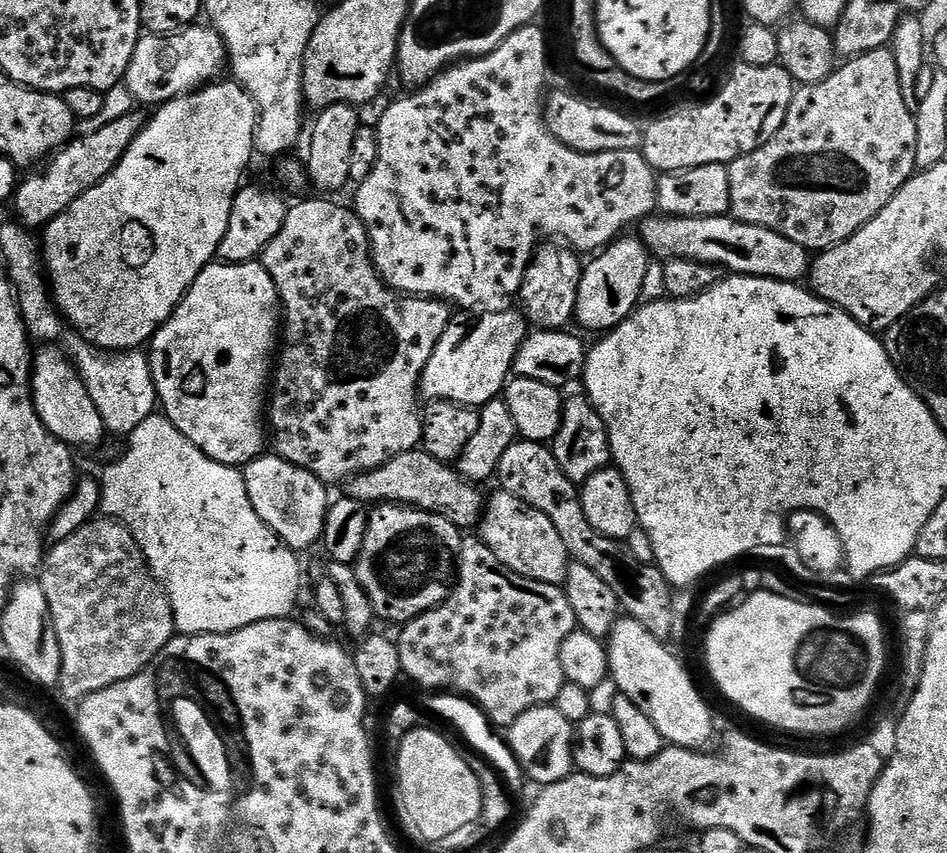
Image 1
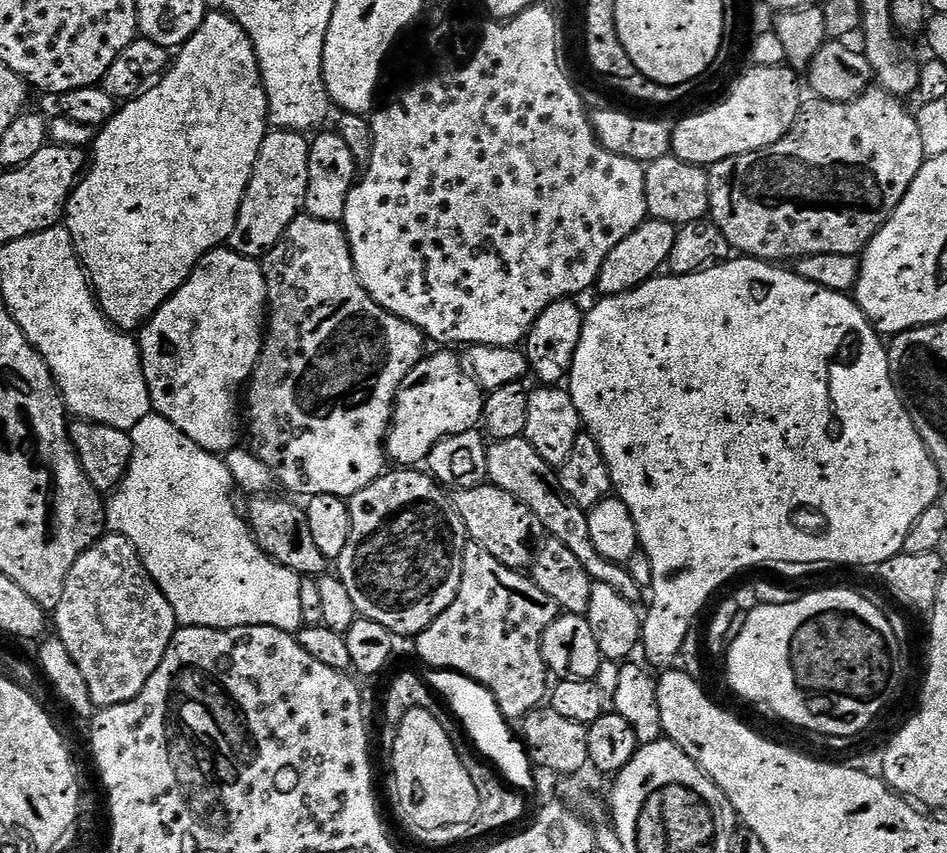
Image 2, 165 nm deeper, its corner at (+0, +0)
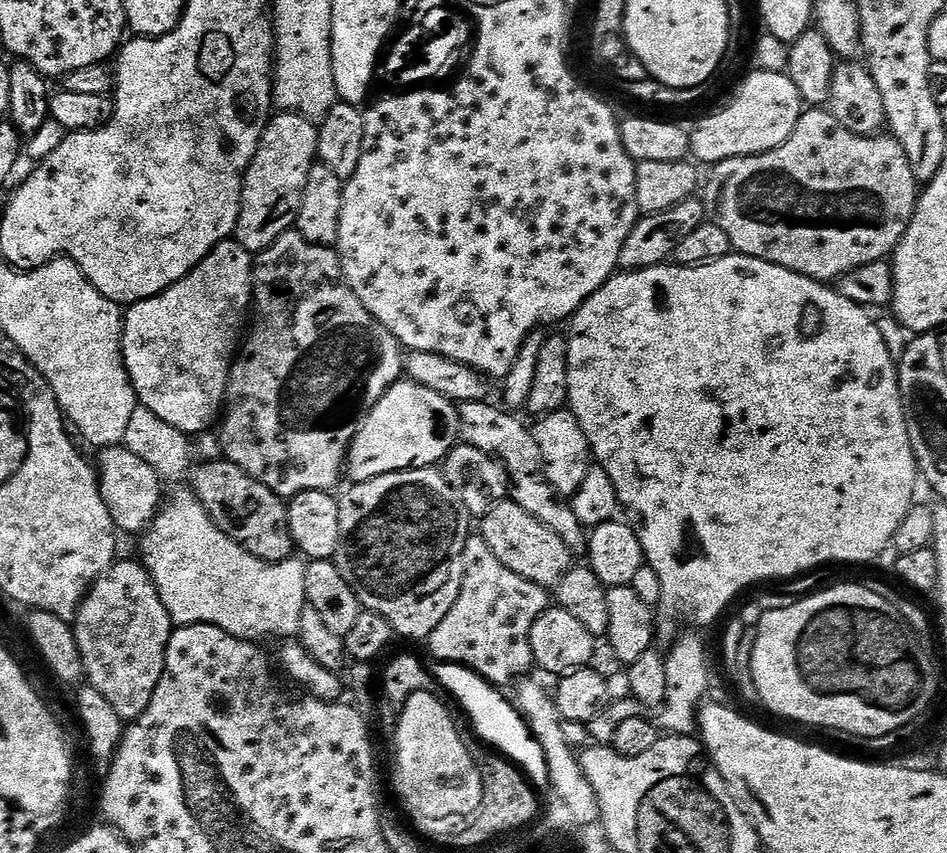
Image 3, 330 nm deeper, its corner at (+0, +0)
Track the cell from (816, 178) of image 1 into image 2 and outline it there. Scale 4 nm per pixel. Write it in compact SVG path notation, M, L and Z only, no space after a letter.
M879 86L869 87L868 91L862 93L856 100L843 104L842 102L830 102L819 98L811 101L813 104L805 103L792 123L791 130L778 142L770 147L763 148L757 152L750 152L743 156L731 156L722 162L711 165L708 168L708 181L710 182L710 219L726 234L730 246L740 254L748 258L766 260L769 262L784 262L787 256L799 258L802 256L813 256L814 254L850 254L860 256L864 247L874 238L874 234L887 222L890 214L902 202L906 190L910 190L910 182L918 174L918 170L925 162L922 150L922 137L918 134L915 115L903 108L897 97L884 91Z

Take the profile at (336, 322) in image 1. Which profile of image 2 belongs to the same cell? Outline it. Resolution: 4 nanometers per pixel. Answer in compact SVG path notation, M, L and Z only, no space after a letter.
M301 214L294 218L294 222L290 222L290 226L286 226L286 230L282 234L282 238L275 244L270 251L265 252L262 257L262 267L264 269L264 277L266 278L266 290L268 291L268 307L266 309L266 331L264 334L264 349L260 352L260 360L256 363L256 369L252 371L252 378L246 385L246 404L248 400L248 416L246 412L246 436L252 439L250 444L251 451L255 453L258 459L266 464L272 472L273 477L281 484L288 493L293 497L304 496L303 498L311 498L321 496L322 494L330 494L331 496L343 496L350 498L354 494L358 494L358 490L366 490L366 486L370 486L377 480L379 476L384 475L386 471L386 441L388 439L388 430L392 427L392 412L396 408L396 395L402 386L402 382L406 378L406 374L410 374L410 370L414 370L414 366L420 363L426 355L426 337L419 328L416 328L410 322L406 322L402 318L398 318L394 314L390 314L382 306L378 306L378 302L374 302L374 298L370 298L370 294L362 286L362 282L358 282L358 274L354 270L354 262L350 254L350 246L348 245L348 236L345 234L343 227L337 222L326 222L319 220L307 214Z

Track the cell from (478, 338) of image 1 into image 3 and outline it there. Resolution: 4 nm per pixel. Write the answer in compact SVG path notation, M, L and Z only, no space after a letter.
M401 378L388 388L384 397L369 410L363 426L352 440L346 461L347 479L349 476L352 484L361 484L382 474L439 465L448 456L448 451L456 447L461 436L460 409L453 401L438 394L438 390L426 390L426 386Z

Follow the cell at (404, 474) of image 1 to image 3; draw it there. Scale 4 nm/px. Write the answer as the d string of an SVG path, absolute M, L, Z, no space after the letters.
M510 498L494 505L479 524L478 534L486 542L486 546L494 550L494 558L498 558L498 562L502 562L506 570L514 570L514 574L538 586L555 589L560 579L573 567L574 554L566 546L566 542L562 542L562 538L558 538L554 530L542 526L542 522L534 518L534 514L526 514L526 510L522 510L522 506L518 506Z

